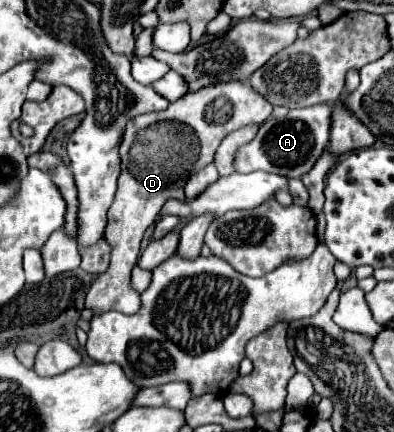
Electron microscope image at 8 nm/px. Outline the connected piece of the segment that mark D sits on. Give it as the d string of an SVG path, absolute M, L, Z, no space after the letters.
M217 83L183 95L175 103L169 103L165 111L141 115L129 121L119 149L121 175L117 181L115 201L109 209L105 233L107 241L113 245L111 265L93 281L85 297L85 309L91 309L93 315L107 311L135 313L139 309L139 293L131 289L129 275L137 265L145 229L157 219L167 199L185 199L185 179L189 179L193 171L199 171L215 161L217 147L227 133L247 125L265 123L271 109L273 105L265 97L257 95L249 83Z

